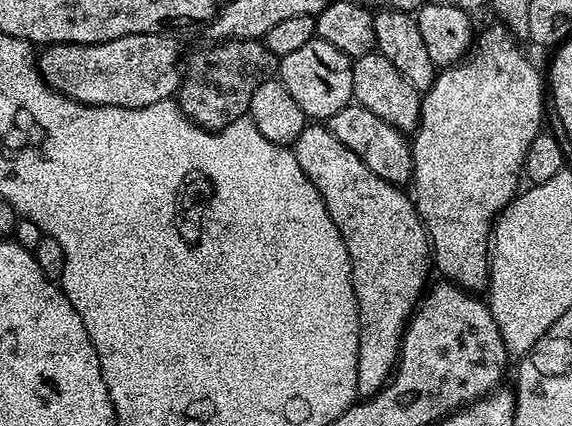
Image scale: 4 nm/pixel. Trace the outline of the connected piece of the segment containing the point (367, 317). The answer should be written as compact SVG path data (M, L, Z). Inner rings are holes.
M324 124L305 125L304 131L297 136L290 147L296 155L302 172L314 184L330 212L330 220L338 228L346 244L346 252L352 269L352 287L356 297L356 311L360 317L360 343L358 344L358 380L357 391L361 395L371 396L383 388L391 379L400 356L400 341L404 339L404 330L429 285L430 243L424 222L416 210L416 203L403 194L401 187L387 182L382 176L370 172L366 164L346 144L342 144Z

